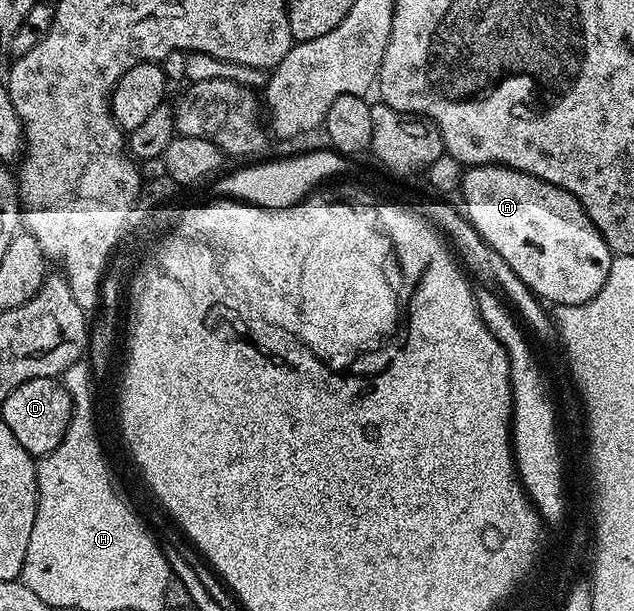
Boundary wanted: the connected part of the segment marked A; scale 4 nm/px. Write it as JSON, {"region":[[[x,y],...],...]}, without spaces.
{"region":[[[500,165],[470,166],[462,174],[459,191],[465,194],[463,211],[474,229],[511,265],[519,280],[539,300],[549,305],[583,305],[583,301],[591,301],[603,289],[615,256],[591,217],[587,217],[583,205],[571,193],[534,175]]]}

